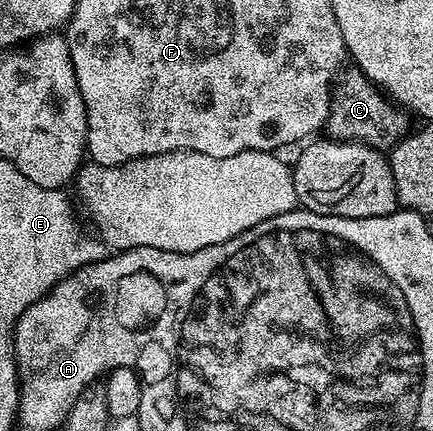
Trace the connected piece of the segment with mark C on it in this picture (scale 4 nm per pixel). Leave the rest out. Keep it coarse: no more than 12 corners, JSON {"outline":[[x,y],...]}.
{"outline":[[362,72],[333,86],[328,135],[394,148],[410,117]]}

